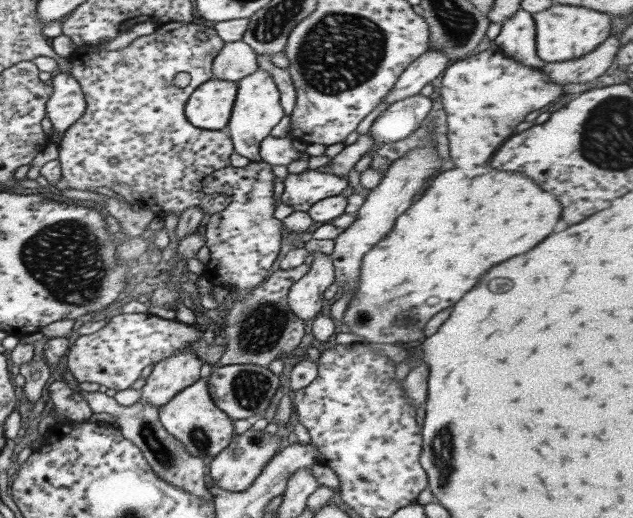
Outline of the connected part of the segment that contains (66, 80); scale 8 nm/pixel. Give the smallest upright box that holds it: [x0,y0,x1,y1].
[46,72,86,144]

